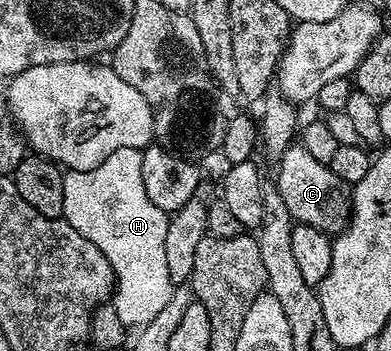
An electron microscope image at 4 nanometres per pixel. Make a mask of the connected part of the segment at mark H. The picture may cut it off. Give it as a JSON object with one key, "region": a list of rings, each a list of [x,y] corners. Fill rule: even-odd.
{"region":[[[117,148],[108,158],[102,159],[92,170],[75,170],[71,168],[64,173],[65,204],[63,218],[85,240],[93,240],[101,252],[105,252],[105,260],[115,273],[115,293],[113,305],[117,308],[117,316],[128,328],[148,326],[155,318],[164,313],[163,310],[171,302],[171,293],[177,290],[176,283],[169,280],[169,263],[165,261],[165,236],[167,235],[168,211],[157,208],[149,200],[145,192],[145,180],[141,180],[141,160],[143,150],[137,148]]]}

